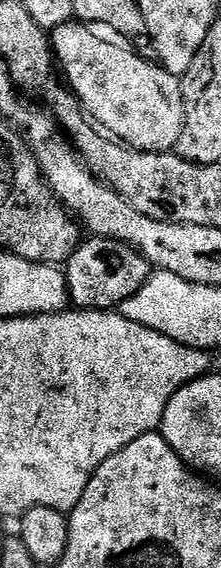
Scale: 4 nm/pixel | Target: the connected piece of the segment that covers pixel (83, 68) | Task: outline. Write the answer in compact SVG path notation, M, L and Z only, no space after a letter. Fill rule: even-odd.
M70 21L52 28L51 42L53 44L53 54L59 64L60 70L63 72L64 78L67 80L68 86L72 87L76 93L78 101L85 106L85 114L97 124L98 127L104 129L112 138L128 145L130 148L139 151L168 151L172 152L179 141L179 133L183 129L183 97L181 96L181 80L178 76L172 75L170 71L166 71L160 63L152 58L144 59L141 55L136 55L129 47L124 47L121 43L112 43L109 39L104 39L101 35L96 35L96 30L90 29L86 24L80 21Z

